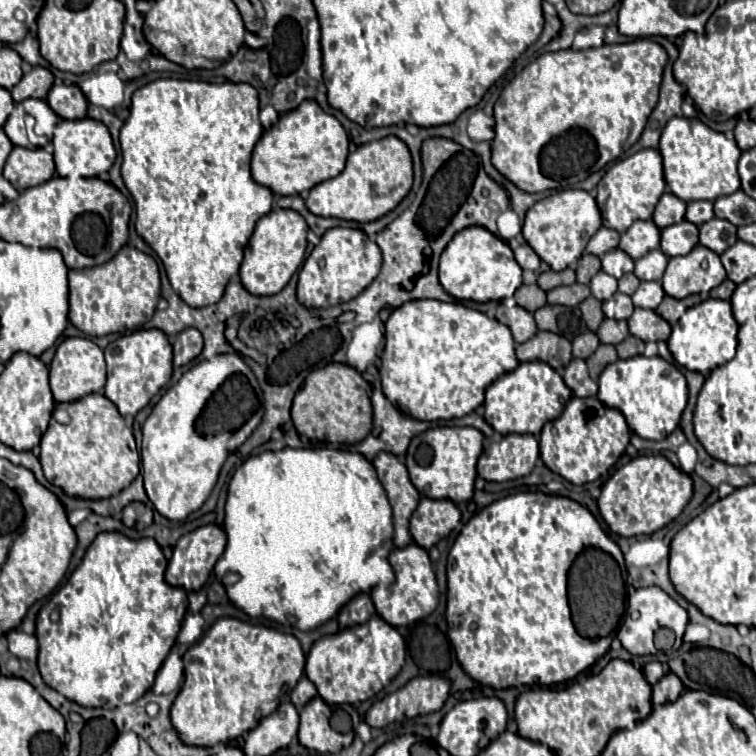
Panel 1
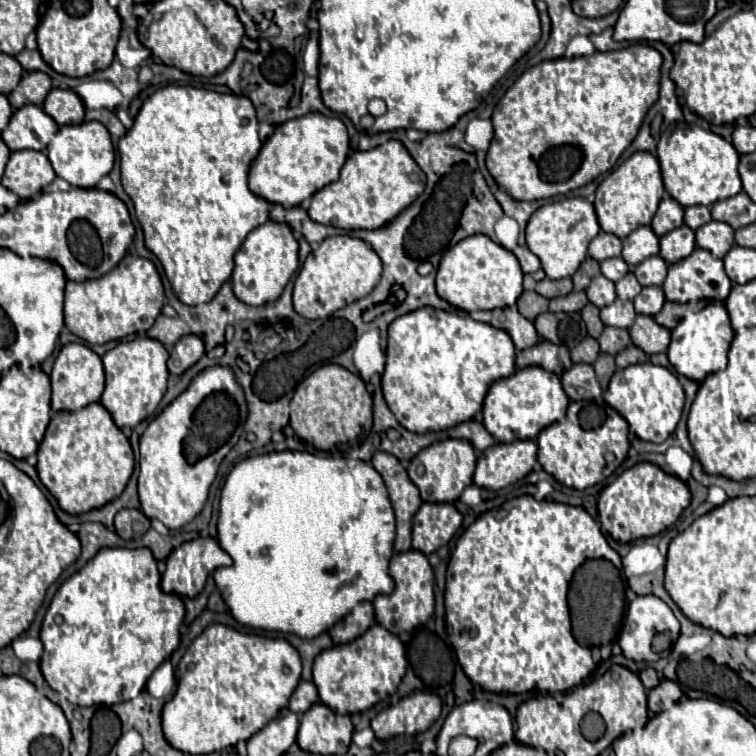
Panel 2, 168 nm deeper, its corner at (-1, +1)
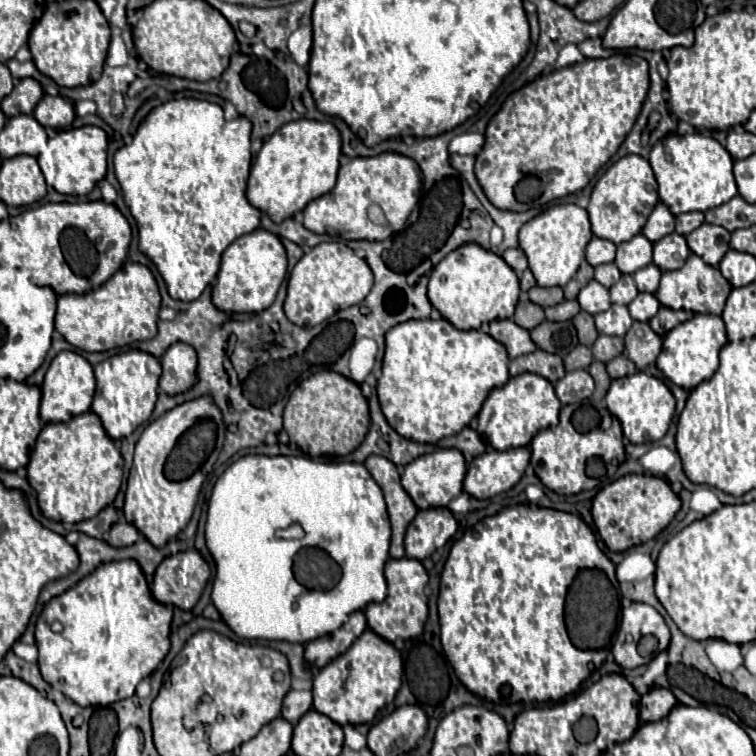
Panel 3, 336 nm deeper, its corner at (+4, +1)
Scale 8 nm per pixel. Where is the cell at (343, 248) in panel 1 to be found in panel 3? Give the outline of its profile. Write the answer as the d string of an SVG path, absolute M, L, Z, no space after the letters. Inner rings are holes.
M322 242L304 254L290 272L284 312L292 324L312 328L328 320L338 310L360 304L368 296L372 282L374 276L370 266L358 258L352 248L348 248L344 242Z

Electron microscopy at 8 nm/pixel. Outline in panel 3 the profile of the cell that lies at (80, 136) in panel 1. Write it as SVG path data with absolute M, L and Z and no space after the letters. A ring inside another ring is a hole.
M98 126L68 128L48 138L48 146L38 156L38 164L46 182L56 192L70 196L86 196L106 176L106 150L108 150L108 134L102 128Z

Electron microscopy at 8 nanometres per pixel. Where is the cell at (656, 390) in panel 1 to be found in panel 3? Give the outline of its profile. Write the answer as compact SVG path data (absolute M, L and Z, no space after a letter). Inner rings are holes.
M636 372L632 376L612 380L612 386L606 394L606 406L610 408L610 414L620 420L624 436L632 444L644 444L644 442L656 442L668 432L676 400L662 380L648 376L644 372Z

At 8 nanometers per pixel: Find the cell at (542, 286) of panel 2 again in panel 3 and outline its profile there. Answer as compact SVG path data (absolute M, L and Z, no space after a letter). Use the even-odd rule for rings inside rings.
M534 286L528 290L528 296L534 304L542 306L542 308L548 308L548 306L554 306L554 304L560 304L564 300L564 294L562 294L562 288L540 288L540 286Z

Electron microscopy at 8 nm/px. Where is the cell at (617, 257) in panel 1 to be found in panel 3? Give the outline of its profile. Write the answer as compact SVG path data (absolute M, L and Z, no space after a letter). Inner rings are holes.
M600 264L594 268L594 280L598 280L604 288L610 288L620 280L620 270L616 268L616 264Z

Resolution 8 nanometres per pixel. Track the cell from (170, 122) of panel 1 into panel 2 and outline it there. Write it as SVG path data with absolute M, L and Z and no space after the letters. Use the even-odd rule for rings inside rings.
M167 84L163 88L159 88L155 94L151 94L139 114L135 116L133 126L127 130L125 136L121 136L117 150L121 156L121 182L125 192L131 196L133 204L135 204L135 216L145 232L145 246L159 258L159 262L163 264L165 276L169 278L177 298L189 306L199 306L209 302L219 288L231 278L235 262L233 256L239 250L241 242L247 238L247 234L269 220L269 202L263 200L261 196L255 196L249 186L247 186L247 172L249 172L249 164L253 162L253 158L257 156L261 148L261 140L259 140L259 122L255 116L255 108L251 104L251 100L247 96L237 96L237 94L221 94L221 92L211 92L211 90L203 90L203 88L193 88L193 86L177 86L177 84Z

